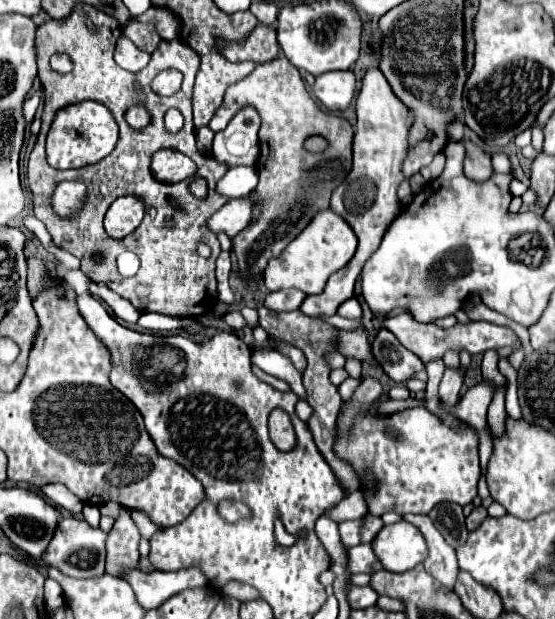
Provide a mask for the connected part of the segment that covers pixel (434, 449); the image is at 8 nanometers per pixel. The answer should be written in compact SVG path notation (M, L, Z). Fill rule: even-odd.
M480 381L478 385L474 385L474 387L470 387L460 399L458 399L458 403L454 405L454 407L446 407L446 405L440 405L444 411L448 411L448 413L454 413L458 419L464 419L464 421L460 421L460 425L458 427L450 427L450 425L446 425L438 415L434 415L434 413L430 413L426 407L414 407L414 409L404 409L404 411L398 411L398 413L392 413L392 415L380 415L376 409L378 409L378 405L382 403L382 401L388 401L390 397L386 395L386 393L382 393L374 403L370 403L366 409L362 409L358 415L356 415L356 419L352 421L352 425L350 425L350 433L346 435L342 429L340 429L340 416L342 415L342 411L344 411L344 407L346 407L346 403L342 405L342 409L340 409L340 414L338 416L338 421L336 421L336 433L334 433L334 453L336 453L336 457L340 457L342 461L346 461L348 465L352 465L352 469L356 471L356 475L358 475L358 479L360 479L360 489L364 487L364 477L366 475L372 475L374 479L376 479L376 485L374 485L374 491L362 491L364 493L364 499L366 499L366 505L368 505L368 513L372 513L372 515L384 515L386 511L396 511L396 513L400 513L400 515L406 515L406 513L430 513L430 509L436 505L436 503L440 503L440 501L454 501L454 503L458 503L458 505L468 505L468 503L472 503L472 499L476 497L476 495L480 495L480 499L486 499L486 497L490 497L490 491L488 491L488 487L486 487L486 479L484 479L484 473L486 473L486 463L488 463L488 459L490 459L490 455L492 455L492 441L490 441L490 437L488 437L488 433L486 433L486 409L488 409L488 405L490 405L490 401L492 401L492 393L494 393L494 387L492 387L492 383L490 381Z

